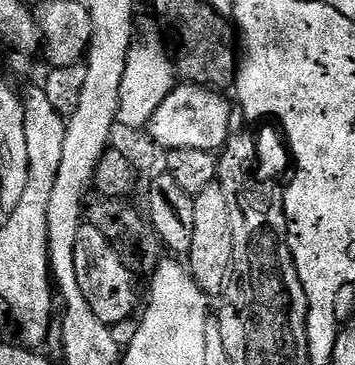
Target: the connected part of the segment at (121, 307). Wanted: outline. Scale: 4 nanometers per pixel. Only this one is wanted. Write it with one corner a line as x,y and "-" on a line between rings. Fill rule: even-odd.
83,223
77,230
77,283
81,286
81,294
93,306
93,314
101,318
101,322
112,326
123,324
131,316
135,308
135,300
131,297
131,280
133,273
125,266
119,251
97,230
97,226

